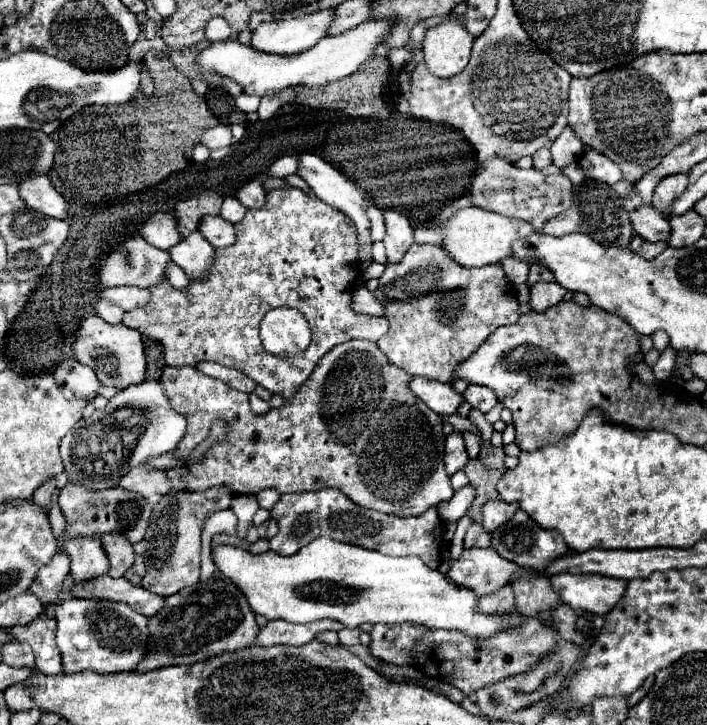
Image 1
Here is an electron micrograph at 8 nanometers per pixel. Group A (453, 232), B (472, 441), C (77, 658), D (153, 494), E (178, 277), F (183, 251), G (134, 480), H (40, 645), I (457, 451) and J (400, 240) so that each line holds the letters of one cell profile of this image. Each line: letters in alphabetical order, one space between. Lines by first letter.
A
B
C
D G
E
F
H
I
J

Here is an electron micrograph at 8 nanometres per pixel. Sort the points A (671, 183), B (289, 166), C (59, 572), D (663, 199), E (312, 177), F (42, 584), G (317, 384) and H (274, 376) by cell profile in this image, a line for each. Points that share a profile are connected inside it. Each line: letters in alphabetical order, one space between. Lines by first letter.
A D
B
C F
E
G
H

